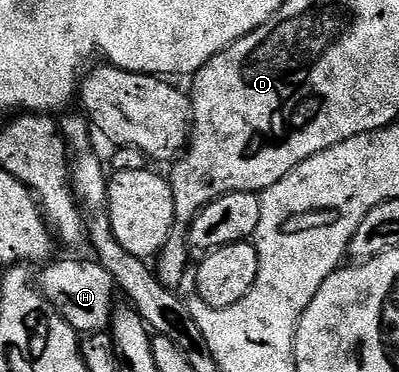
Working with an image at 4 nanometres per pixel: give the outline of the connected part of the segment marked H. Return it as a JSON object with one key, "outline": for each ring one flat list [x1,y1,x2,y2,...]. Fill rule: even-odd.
{"outline":[[94,258,59,259,48,262,47,267,37,275,40,293,51,302,69,321,69,325,80,333,103,333,111,326,111,313,116,306,117,288,113,277],[87,331,87,332,86,332]]}

